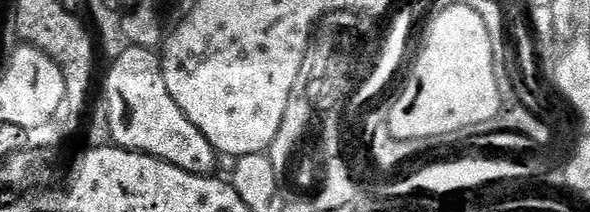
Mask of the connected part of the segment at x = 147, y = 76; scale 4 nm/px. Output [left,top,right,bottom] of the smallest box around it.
[102,46,220,176]

